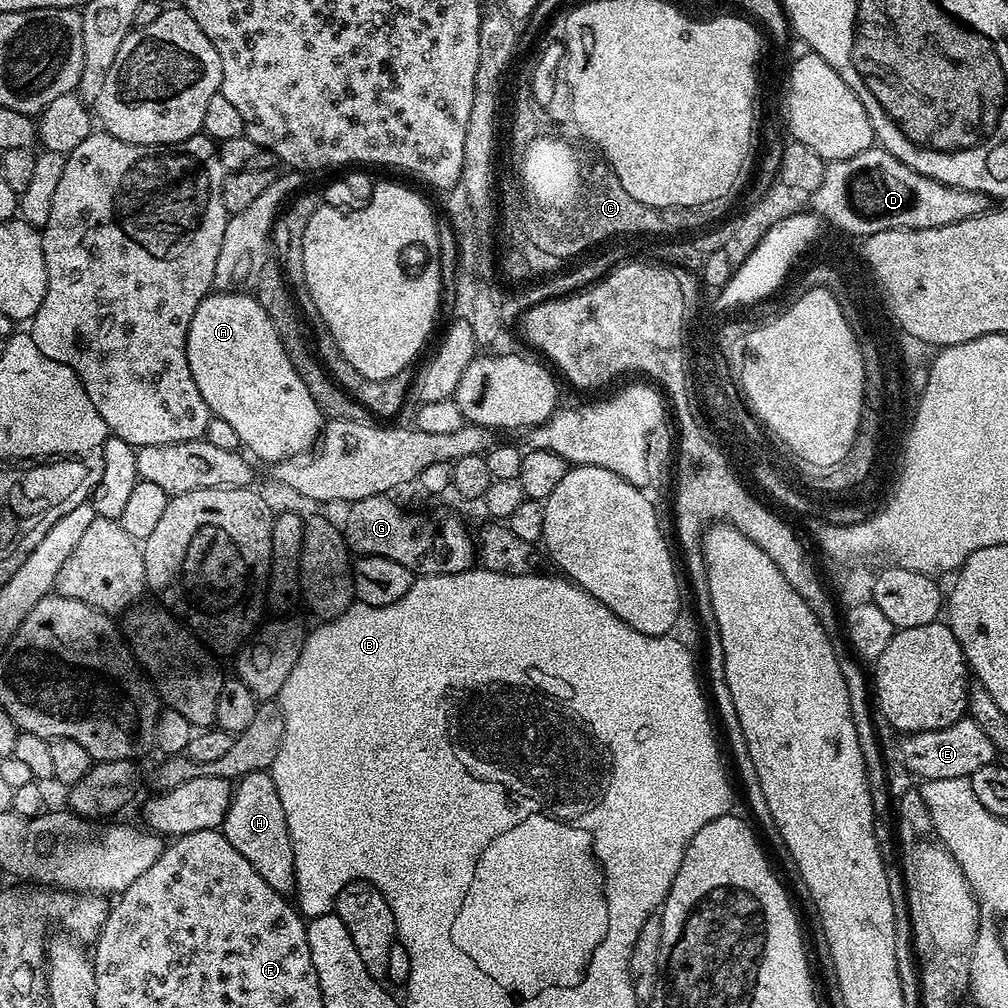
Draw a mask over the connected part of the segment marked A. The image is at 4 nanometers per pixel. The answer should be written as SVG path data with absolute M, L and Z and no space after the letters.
M227 290L209 294L198 310L194 310L194 318L190 322L188 361L190 374L194 374L194 386L198 386L202 398L206 398L206 406L212 415L225 420L238 433L241 445L249 448L247 451L253 457L256 455L260 460L269 460L269 465L275 466L281 460L300 458L315 449L326 417L314 402L310 390L306 390L306 382L298 378L284 349L284 341L255 295Z

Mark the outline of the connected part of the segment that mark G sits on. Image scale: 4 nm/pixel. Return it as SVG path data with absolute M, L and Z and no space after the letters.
M387 495L371 496L361 500L353 500L347 505L348 513L344 516L342 531L344 543L357 557L381 556L390 558L413 574L437 576L438 574L458 574L473 567L478 560L478 544L471 532L456 516L440 516L435 520L432 516L423 516L420 512L403 512Z

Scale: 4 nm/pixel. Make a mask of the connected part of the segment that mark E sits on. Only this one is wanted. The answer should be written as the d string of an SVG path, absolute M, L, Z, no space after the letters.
M970 719L959 720L945 728L909 732L900 744L900 760L921 781L934 778L970 778L976 770L993 763L997 759L996 748L978 727L978 722Z

